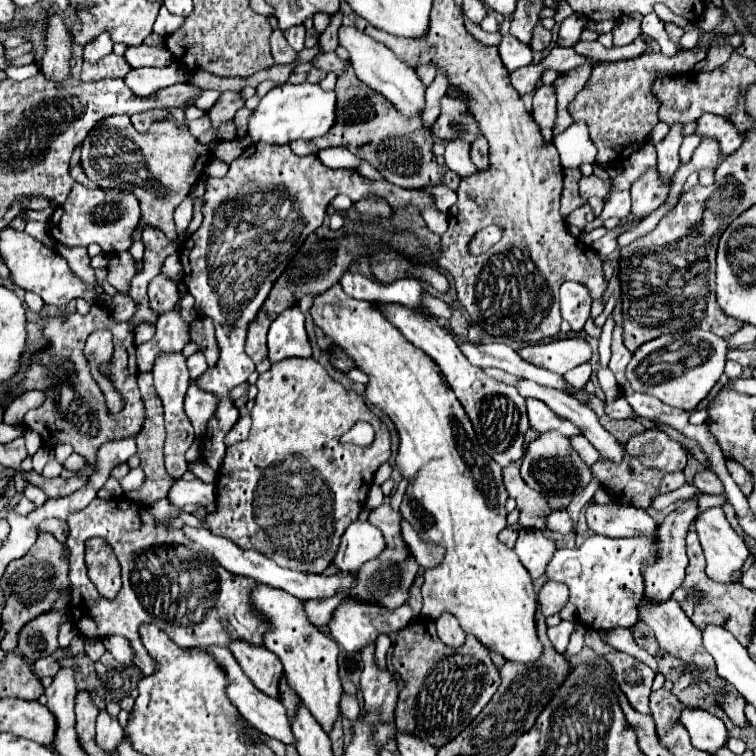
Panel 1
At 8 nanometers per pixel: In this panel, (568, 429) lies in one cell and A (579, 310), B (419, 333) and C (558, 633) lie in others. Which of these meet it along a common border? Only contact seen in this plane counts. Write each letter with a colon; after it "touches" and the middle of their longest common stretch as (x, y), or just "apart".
A: apart
B: touches (527, 413)
C: apart

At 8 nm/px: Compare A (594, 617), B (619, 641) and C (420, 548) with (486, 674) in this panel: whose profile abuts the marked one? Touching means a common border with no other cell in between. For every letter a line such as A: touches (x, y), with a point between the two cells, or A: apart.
A: apart
B: apart
C: apart

